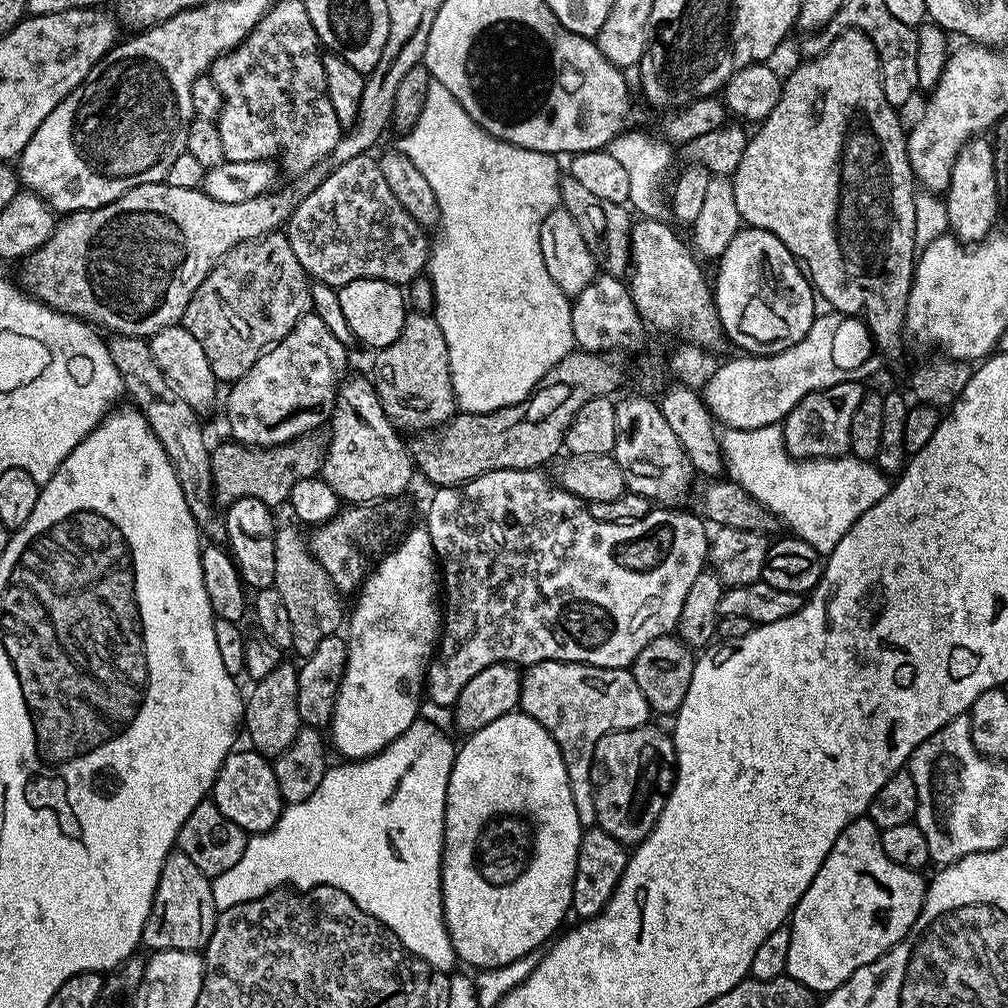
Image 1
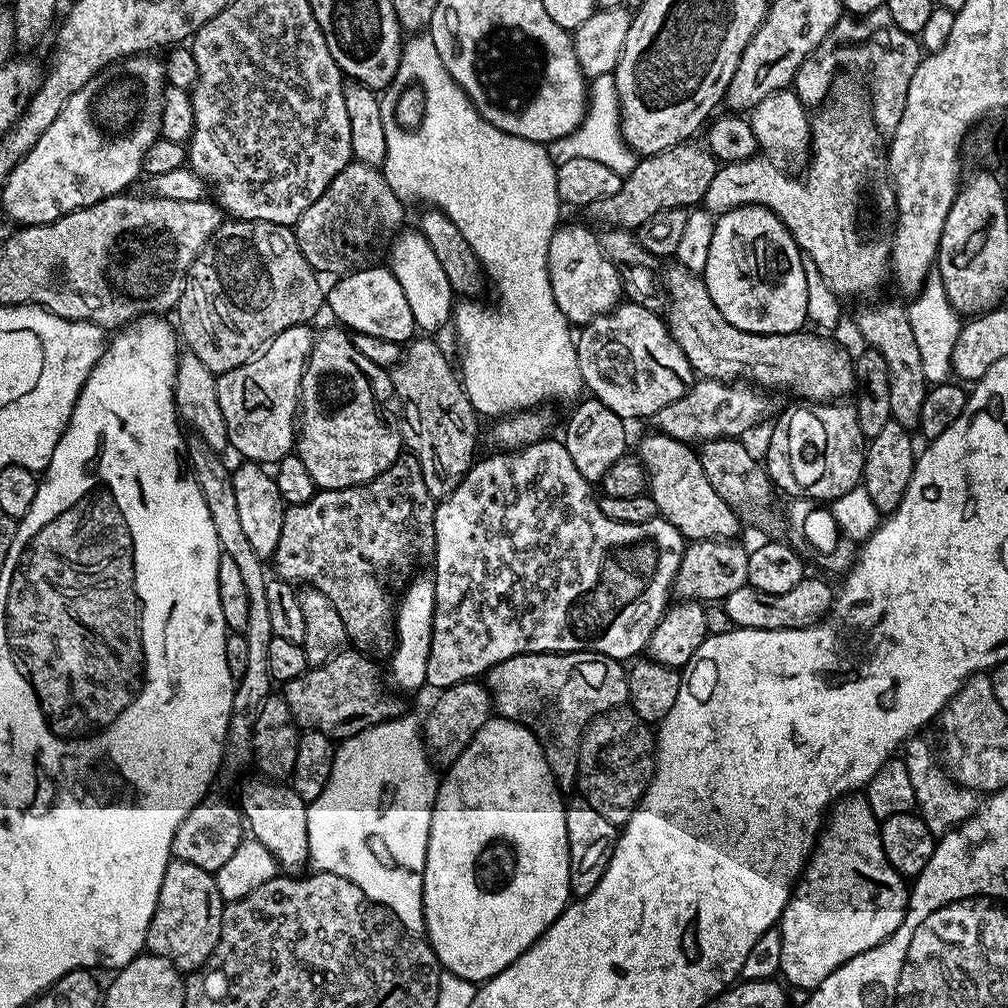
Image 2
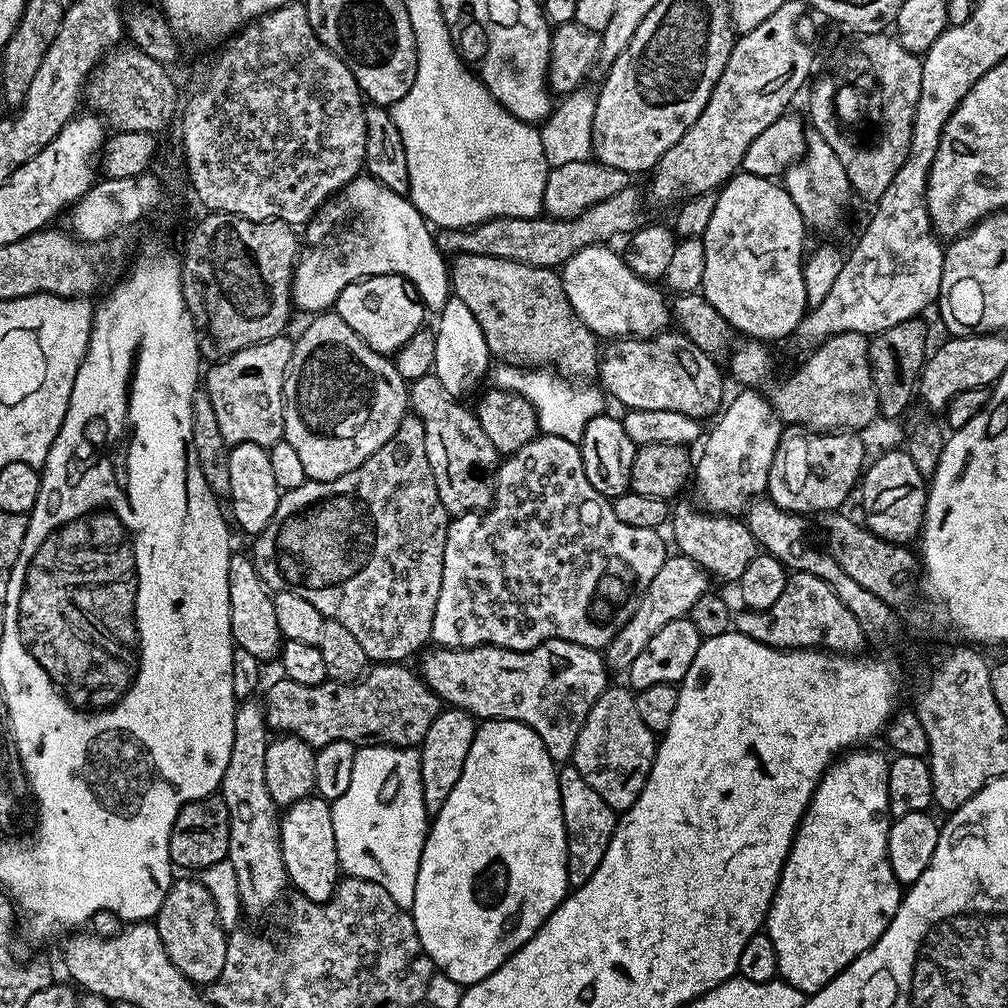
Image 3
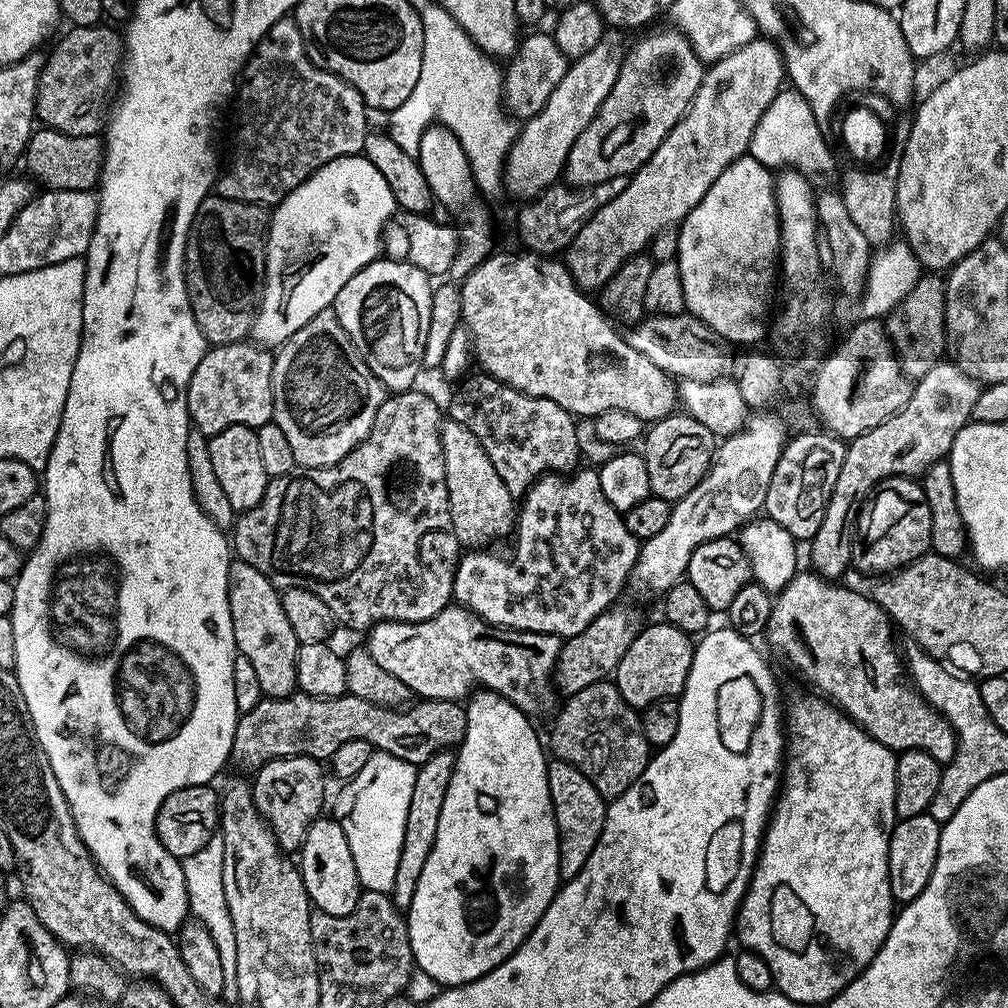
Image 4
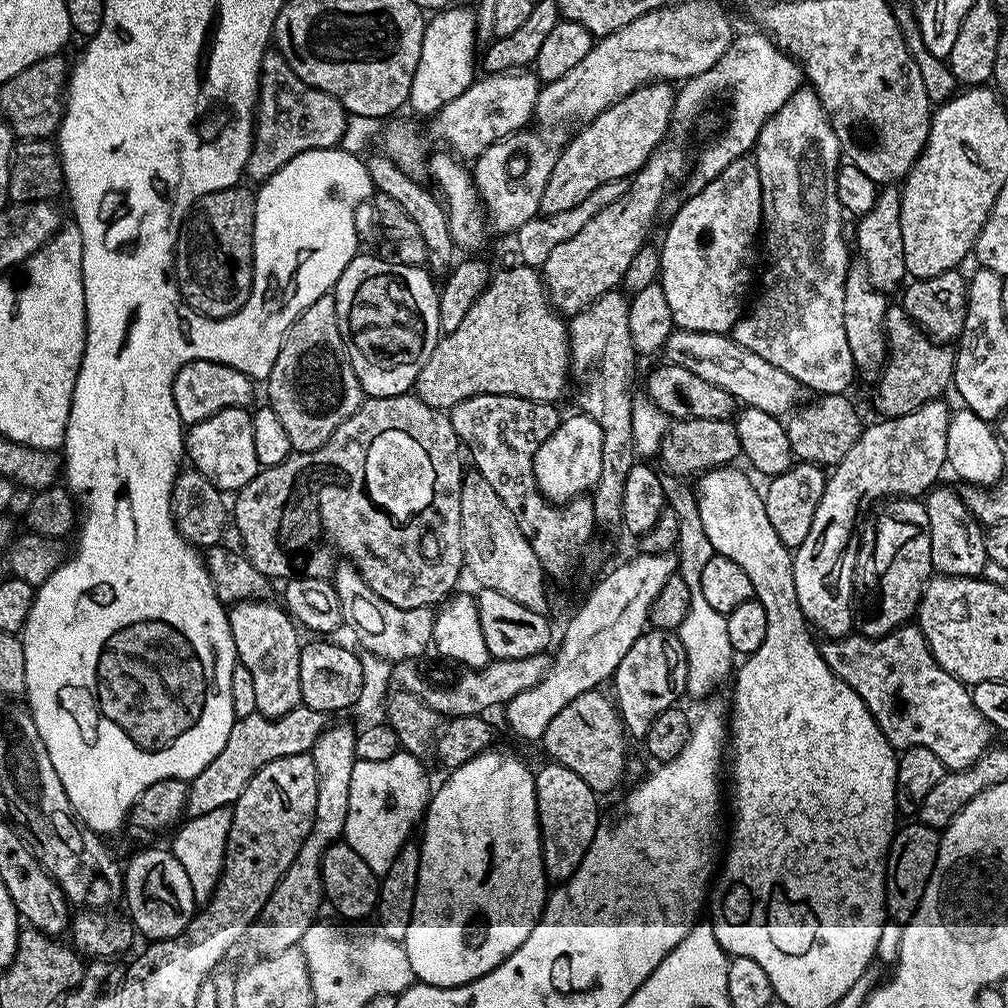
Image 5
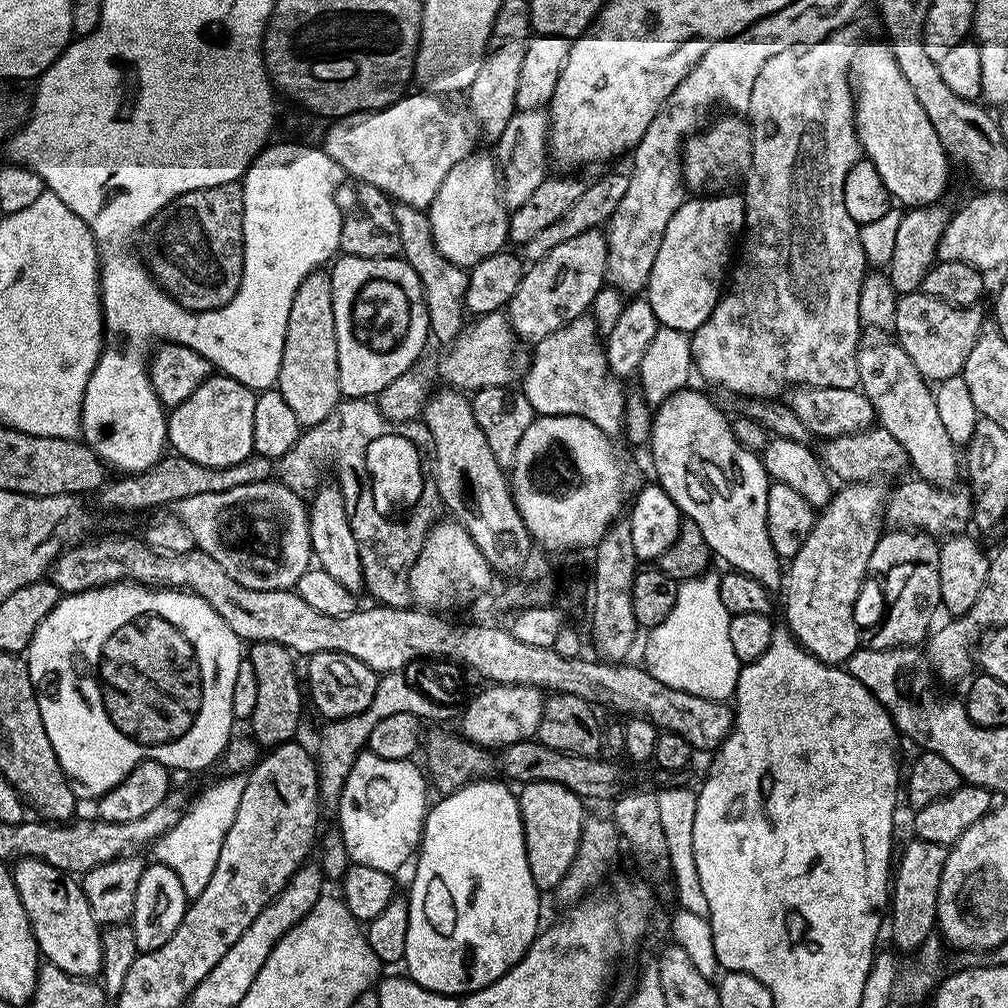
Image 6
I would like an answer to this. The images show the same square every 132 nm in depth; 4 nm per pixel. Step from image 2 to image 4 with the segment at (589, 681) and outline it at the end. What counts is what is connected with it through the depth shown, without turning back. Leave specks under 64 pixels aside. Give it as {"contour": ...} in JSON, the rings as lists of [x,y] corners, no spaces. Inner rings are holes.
{"contour":[[[449,606],[443,608],[434,618],[426,618],[426,622],[407,624],[383,620],[381,624],[374,624],[367,629],[366,636],[366,647],[374,662],[378,662],[382,670],[394,674],[394,678],[406,682],[408,689],[417,697],[460,702],[471,697],[474,689],[479,686],[481,689],[505,696],[529,718],[544,716],[557,707],[558,692],[554,687],[554,673],[556,659],[560,657],[562,640],[550,632],[519,632],[513,628],[495,628],[493,624],[486,623],[467,608]]]}

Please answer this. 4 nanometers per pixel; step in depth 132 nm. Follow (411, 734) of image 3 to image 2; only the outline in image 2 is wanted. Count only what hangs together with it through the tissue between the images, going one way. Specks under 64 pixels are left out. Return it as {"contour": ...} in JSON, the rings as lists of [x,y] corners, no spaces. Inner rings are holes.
{"contour":[[[341,650],[322,666],[309,667],[298,678],[283,681],[282,695],[290,714],[301,729],[321,732],[333,741],[349,740],[362,730],[373,728],[401,715],[402,709],[396,700],[391,700],[380,685],[380,672],[376,664],[363,651]]]}

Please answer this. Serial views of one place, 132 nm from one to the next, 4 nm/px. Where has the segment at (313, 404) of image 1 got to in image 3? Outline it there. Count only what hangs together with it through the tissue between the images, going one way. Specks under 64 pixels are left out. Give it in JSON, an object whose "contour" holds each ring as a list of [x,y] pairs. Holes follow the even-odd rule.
{"contour":[[[275,336],[254,346],[246,346],[225,360],[215,361],[202,380],[203,391],[208,393],[210,406],[218,418],[218,430],[225,444],[254,442],[269,449],[284,435],[284,379],[292,357],[291,339]]]}

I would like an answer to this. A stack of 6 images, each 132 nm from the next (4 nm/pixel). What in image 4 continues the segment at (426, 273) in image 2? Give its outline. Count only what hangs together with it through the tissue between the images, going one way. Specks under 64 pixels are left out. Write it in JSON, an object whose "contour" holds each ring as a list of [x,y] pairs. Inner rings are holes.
{"contour":[[[362,154],[326,162],[281,200],[265,235],[264,296],[251,339],[261,346],[284,344],[310,318],[335,305],[338,290],[370,262],[381,259],[384,226],[398,209],[386,178]]]}

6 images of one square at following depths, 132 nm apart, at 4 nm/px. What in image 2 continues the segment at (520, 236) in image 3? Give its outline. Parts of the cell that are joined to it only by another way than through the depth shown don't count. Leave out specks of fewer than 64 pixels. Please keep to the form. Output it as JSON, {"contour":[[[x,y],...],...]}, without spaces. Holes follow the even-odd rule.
{"contour":[[[696,142],[675,144],[653,156],[637,159],[632,173],[621,179],[618,194],[610,194],[610,198],[588,205],[586,215],[604,224],[600,226],[639,229],[640,225],[654,218],[658,210],[691,209],[699,205],[710,182],[714,182],[717,167],[718,161],[707,147],[699,148]]]}

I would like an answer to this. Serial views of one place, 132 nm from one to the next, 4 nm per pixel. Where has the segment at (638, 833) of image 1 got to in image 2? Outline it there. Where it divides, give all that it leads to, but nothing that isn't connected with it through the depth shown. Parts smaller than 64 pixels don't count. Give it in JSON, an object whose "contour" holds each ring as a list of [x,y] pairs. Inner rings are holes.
{"contour":[[[613,710],[610,712],[603,712],[600,716],[597,716],[591,724],[588,725],[588,729],[584,732],[582,738],[582,746],[580,747],[580,774],[578,777],[579,787],[584,787],[582,792],[583,799],[588,801],[590,806],[594,806],[594,810],[598,810],[598,814],[602,814],[602,818],[606,818],[610,823],[617,826],[622,826],[628,819],[634,814],[634,810],[639,808],[641,800],[644,799],[650,785],[652,785],[652,779],[656,773],[656,761],[658,759],[658,740],[654,735],[653,729],[642,718],[638,718],[638,714],[631,710]]]}

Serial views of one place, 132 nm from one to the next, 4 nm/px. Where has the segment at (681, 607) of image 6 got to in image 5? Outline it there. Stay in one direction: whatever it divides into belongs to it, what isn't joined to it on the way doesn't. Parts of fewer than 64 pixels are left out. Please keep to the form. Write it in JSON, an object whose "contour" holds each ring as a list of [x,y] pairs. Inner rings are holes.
{"contour":[[[661,471],[660,481],[664,491],[664,503],[667,511],[678,518],[678,575],[684,579],[686,586],[692,591],[690,614],[686,614],[686,622],[678,630],[680,644],[684,648],[684,666],[688,676],[688,692],[692,696],[708,696],[724,679],[729,679],[733,671],[734,653],[730,646],[730,637],[726,631],[726,615],[714,610],[706,598],[702,598],[702,569],[714,554],[710,546],[710,538],[706,538],[706,529],[702,527],[702,518],[698,514],[698,502],[693,485],[687,479]]]}

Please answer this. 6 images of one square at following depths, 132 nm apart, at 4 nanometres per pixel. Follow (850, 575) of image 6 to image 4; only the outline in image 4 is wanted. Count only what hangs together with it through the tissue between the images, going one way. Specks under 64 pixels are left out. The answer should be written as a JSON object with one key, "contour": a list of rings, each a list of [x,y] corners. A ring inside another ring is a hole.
{"contour":[[[938,363],[926,370],[922,379],[915,381],[912,396],[902,410],[886,418],[886,422],[874,426],[874,430],[851,440],[846,447],[846,458],[842,462],[842,471],[838,473],[838,482],[834,482],[822,526],[818,526],[818,534],[814,534],[810,541],[811,571],[832,582],[850,568],[854,560],[852,543],[858,540],[858,513],[866,497],[886,478],[920,478],[934,462],[945,459],[954,446],[954,438],[958,438],[961,430],[971,421],[971,410],[981,389],[977,380],[967,376],[956,363]]]}

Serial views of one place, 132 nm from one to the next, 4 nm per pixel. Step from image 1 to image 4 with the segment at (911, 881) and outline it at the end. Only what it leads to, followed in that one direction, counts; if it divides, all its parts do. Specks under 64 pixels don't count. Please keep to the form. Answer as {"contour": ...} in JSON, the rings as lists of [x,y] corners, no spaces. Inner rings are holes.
{"contour":[[[819,694],[811,695],[798,697],[789,708],[788,705],[786,708],[786,759],[782,769],[782,783],[768,826],[764,829],[764,841],[760,843],[760,856],[752,872],[752,881],[748,884],[744,901],[736,912],[734,936],[744,943],[741,945],[747,951],[758,954],[764,959],[766,966],[770,966],[775,991],[798,1002],[801,1006],[808,1004],[824,1006],[876,957],[894,919],[894,901],[888,877],[888,851],[892,830],[897,822],[894,810],[897,753],[891,748],[882,746],[882,742],[875,740],[864,728],[859,728],[831,700]]]}

